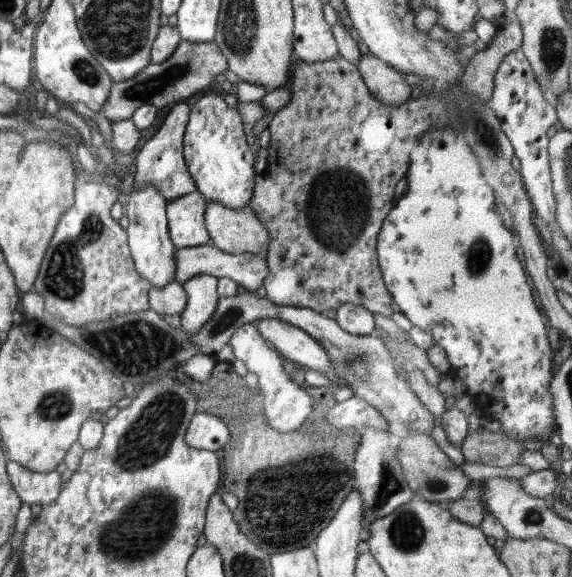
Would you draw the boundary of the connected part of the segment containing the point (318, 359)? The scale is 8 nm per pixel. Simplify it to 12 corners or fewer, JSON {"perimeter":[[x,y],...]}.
{"perimeter":[[277,318],[254,324],[263,340],[304,369],[331,377],[329,354]]}

